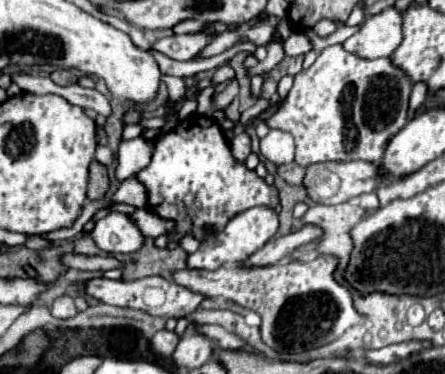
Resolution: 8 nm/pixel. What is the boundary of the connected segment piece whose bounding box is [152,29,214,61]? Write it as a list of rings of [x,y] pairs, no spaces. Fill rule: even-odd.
[[[206,29],[206,31],[194,33],[194,35],[172,35],[172,37],[164,37],[164,39],[156,41],[152,45],[152,49],[164,53],[166,57],[178,59],[178,61],[190,61],[212,39],[214,39],[214,33],[210,29]]]

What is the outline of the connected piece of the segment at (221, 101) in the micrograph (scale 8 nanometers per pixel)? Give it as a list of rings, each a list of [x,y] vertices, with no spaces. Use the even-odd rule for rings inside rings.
[[[230,79],[228,81],[228,85],[226,85],[226,89],[222,89],[216,97],[214,97],[214,107],[216,107],[216,111],[224,111],[230,103],[232,103],[232,99],[238,95],[238,81],[236,79]]]

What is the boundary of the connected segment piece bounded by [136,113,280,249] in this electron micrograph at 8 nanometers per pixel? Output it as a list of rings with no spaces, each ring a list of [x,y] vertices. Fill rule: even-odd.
[[[192,113],[190,117],[182,119],[174,129],[162,133],[154,141],[152,161],[148,167],[144,167],[142,171],[136,173],[136,179],[146,187],[148,209],[162,219],[174,221],[174,229],[166,233],[168,249],[176,249],[180,239],[186,235],[192,235],[192,237],[204,241],[210,235],[208,229],[212,229],[212,235],[220,233],[232,217],[236,217],[238,213],[242,213],[250,207],[256,207],[256,205],[276,207],[280,203],[276,185],[268,185],[262,177],[256,175],[256,171],[248,169],[244,161],[238,161],[230,151],[230,143],[224,137],[222,127],[212,117],[204,117],[198,113]]]

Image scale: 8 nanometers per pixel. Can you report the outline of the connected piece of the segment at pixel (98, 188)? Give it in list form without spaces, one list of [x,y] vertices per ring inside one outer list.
[[[98,161],[90,163],[90,181],[88,181],[88,199],[102,199],[108,191],[108,173],[106,167]]]

